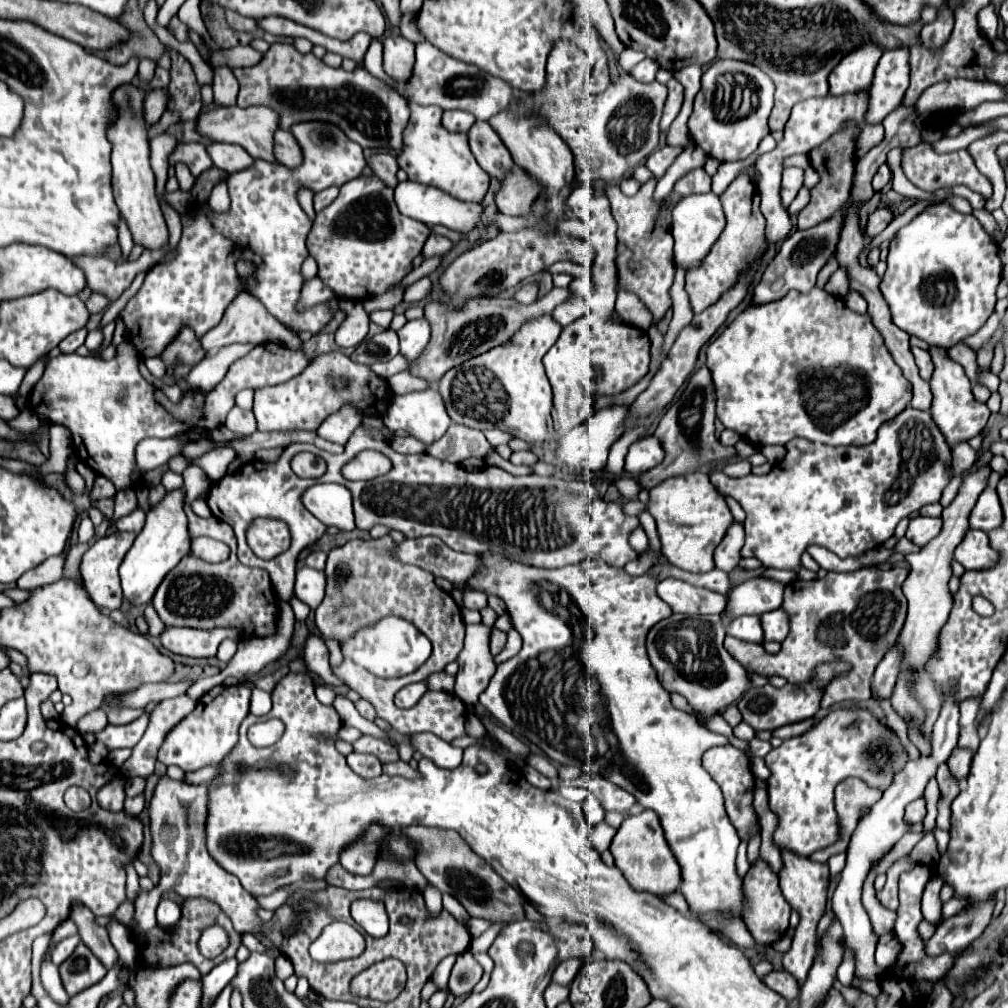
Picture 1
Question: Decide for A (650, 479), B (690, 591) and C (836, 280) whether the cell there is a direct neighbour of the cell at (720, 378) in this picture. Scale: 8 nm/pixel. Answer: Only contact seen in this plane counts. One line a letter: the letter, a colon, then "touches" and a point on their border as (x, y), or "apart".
A: touches (713, 387)
B: apart
C: touches (831, 294)

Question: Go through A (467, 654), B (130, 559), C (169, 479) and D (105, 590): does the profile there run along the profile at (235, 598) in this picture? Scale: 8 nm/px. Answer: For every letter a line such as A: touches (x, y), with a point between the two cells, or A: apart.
A: apart
B: touches (185, 514)
C: touches (183, 480)
D: apart

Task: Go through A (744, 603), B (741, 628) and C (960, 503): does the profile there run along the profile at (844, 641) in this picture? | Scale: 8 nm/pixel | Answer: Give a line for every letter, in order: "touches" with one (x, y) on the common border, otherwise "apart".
A: touches (783, 596)
B: touches (743, 640)
C: touches (906, 605)

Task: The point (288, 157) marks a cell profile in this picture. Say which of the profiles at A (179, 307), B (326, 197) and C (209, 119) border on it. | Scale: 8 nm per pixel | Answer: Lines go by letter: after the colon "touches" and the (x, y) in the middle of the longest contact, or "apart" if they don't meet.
A: touches (301, 156)
B: apart
C: touches (273, 144)

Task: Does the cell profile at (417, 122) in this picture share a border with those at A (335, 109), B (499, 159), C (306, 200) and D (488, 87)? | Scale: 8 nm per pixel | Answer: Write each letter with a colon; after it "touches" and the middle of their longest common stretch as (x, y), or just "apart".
A: touches (406, 127)
B: touches (474, 157)
C: apart
D: touches (427, 105)

